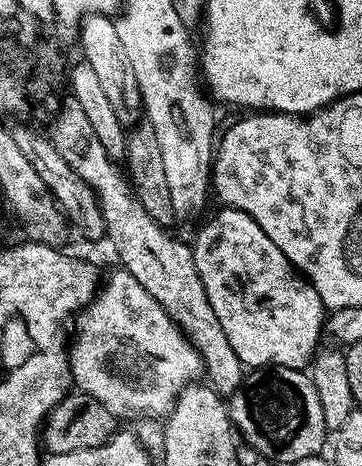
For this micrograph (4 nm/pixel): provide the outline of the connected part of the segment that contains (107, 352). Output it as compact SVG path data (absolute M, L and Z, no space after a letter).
M115 268L108 278L106 275L95 297L74 315L74 322L75 340L73 336L69 346L74 385L93 400L101 400L101 404L120 419L162 419L175 407L179 393L204 377L203 361L193 344L167 315L165 308L161 308L161 304L157 304L157 300L153 300L137 280L133 280L128 270Z

